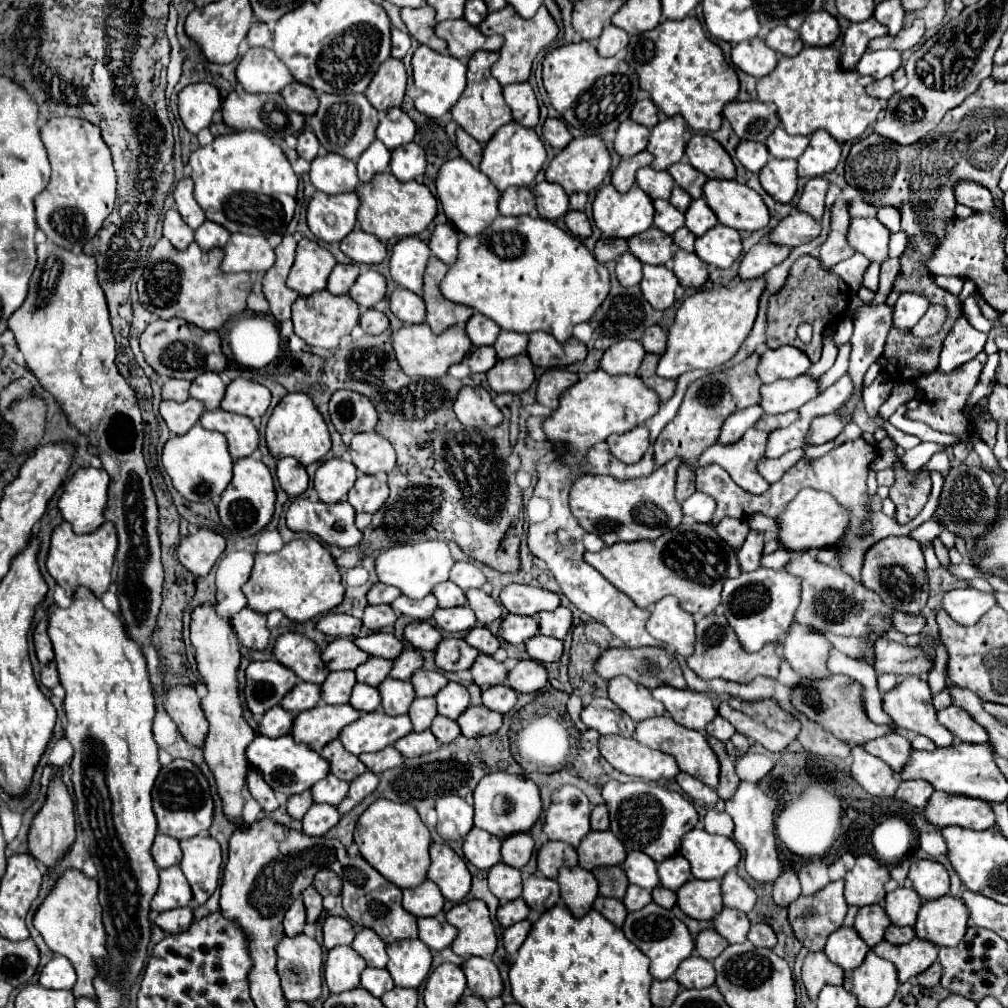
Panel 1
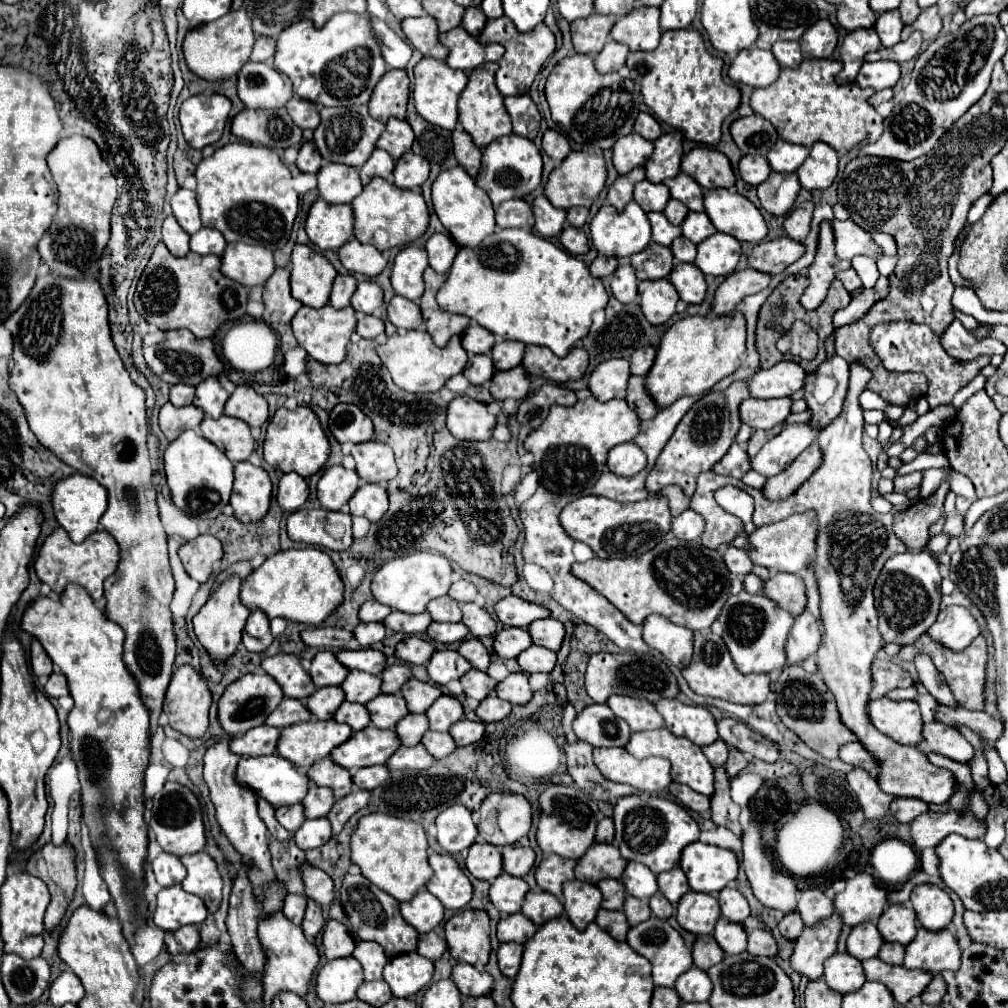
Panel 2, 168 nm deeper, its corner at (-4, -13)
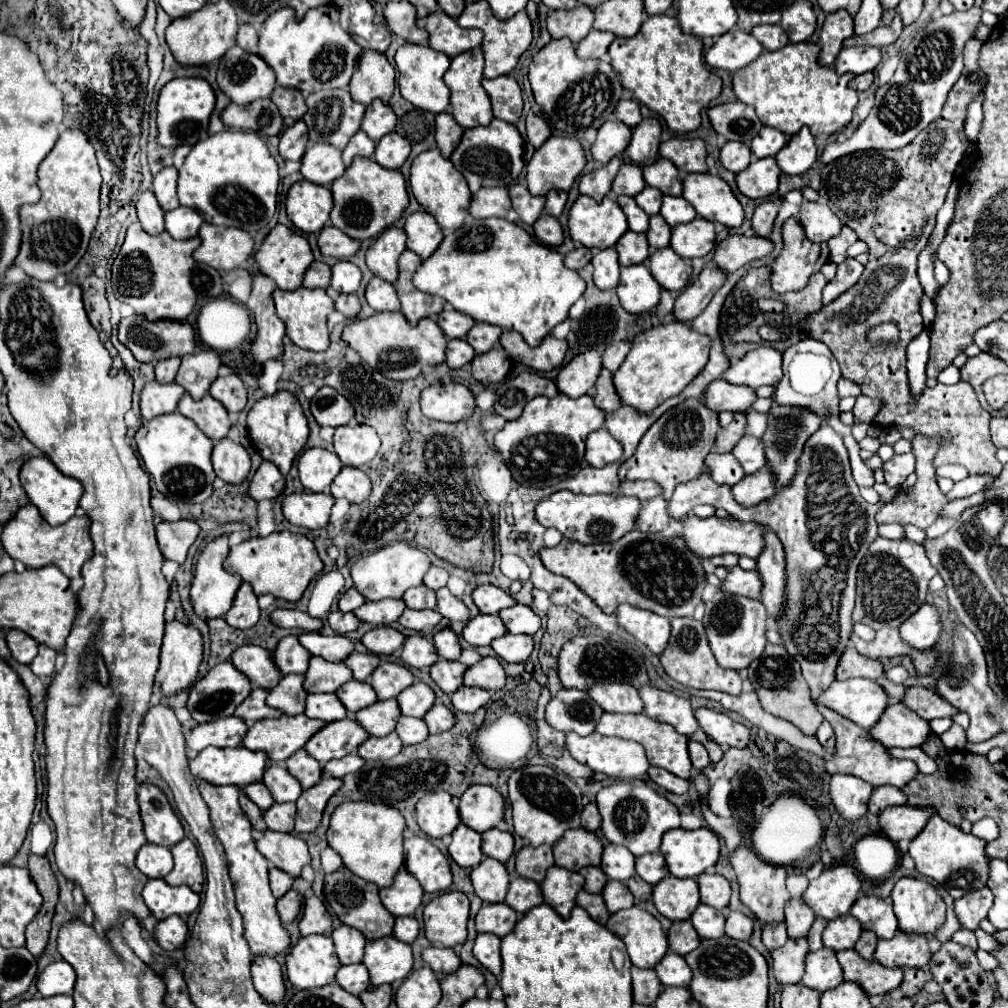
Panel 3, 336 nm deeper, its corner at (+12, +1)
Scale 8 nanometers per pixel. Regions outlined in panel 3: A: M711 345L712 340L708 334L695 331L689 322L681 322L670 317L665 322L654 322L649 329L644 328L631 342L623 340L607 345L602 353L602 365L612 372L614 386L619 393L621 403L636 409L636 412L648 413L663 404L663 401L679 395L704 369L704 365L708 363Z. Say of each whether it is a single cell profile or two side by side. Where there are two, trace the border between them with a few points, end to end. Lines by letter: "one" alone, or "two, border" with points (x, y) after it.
A: two, border (631, 342), (625, 358), (613, 374)

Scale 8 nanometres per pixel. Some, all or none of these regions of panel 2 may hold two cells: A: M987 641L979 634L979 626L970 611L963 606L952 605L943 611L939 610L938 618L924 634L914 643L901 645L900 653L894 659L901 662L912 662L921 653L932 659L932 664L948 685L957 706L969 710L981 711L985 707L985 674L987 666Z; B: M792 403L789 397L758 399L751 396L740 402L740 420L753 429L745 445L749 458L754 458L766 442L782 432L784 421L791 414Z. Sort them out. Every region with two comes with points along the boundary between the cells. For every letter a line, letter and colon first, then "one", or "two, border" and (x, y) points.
A: two, border (927, 634), (946, 649), (954, 651), (962, 650), (979, 635)
B: two, border (783, 424), (779, 423), (767, 429), (753, 430)

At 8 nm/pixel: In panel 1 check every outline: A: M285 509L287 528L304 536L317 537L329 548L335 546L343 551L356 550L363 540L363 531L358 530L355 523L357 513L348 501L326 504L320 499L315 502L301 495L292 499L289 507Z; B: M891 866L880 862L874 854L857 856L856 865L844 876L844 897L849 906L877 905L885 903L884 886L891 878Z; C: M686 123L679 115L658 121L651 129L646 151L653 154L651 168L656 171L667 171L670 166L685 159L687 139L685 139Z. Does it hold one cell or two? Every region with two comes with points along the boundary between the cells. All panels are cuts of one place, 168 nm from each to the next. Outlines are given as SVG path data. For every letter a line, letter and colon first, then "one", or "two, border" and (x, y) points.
A: one
B: one
C: one

